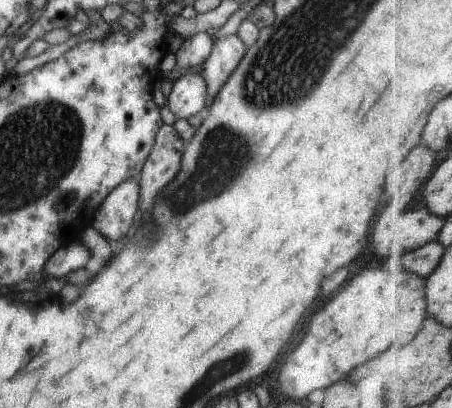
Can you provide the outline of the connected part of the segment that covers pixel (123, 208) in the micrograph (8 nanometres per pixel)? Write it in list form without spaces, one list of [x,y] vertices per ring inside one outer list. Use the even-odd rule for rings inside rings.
[[[125,180],[99,204],[91,226],[108,240],[120,240],[128,236],[128,230],[138,222],[139,182]]]

